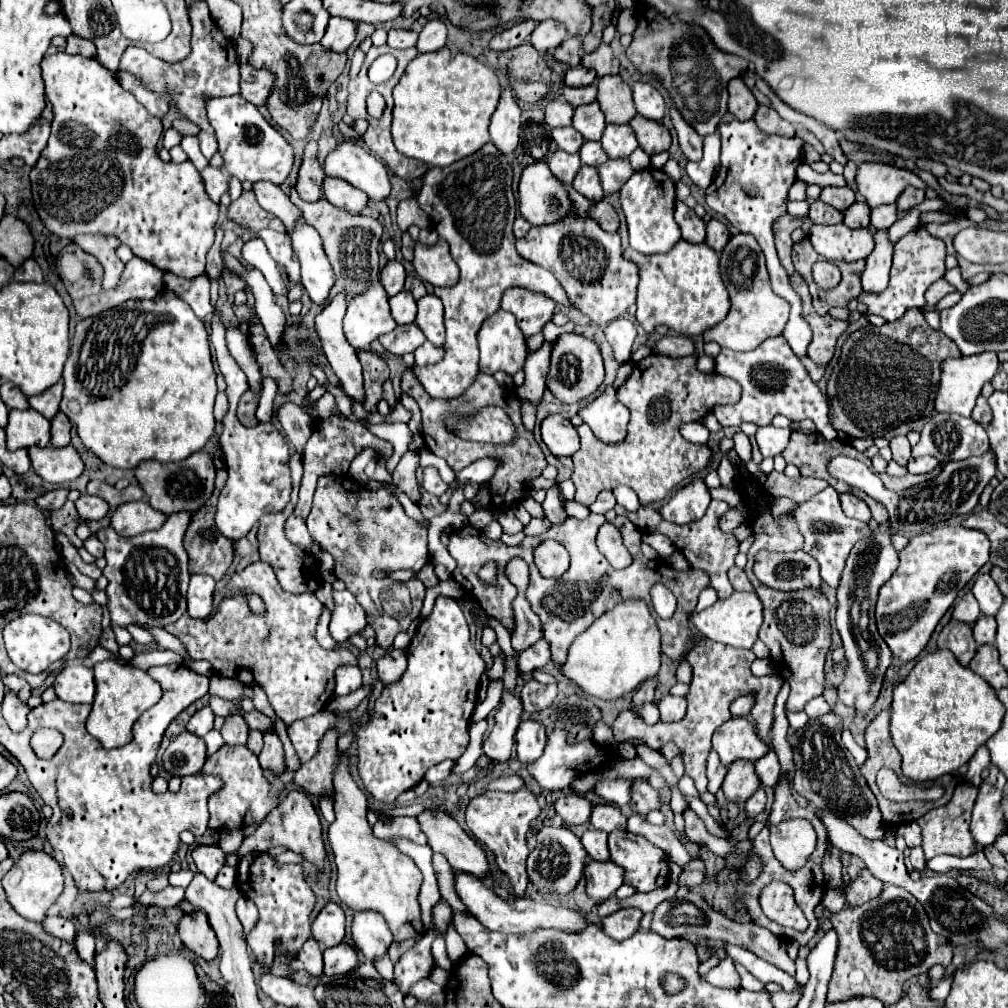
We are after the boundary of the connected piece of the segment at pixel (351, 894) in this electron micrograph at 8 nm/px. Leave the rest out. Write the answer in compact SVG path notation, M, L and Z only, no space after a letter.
M346 750L338 752L338 764L334 776L336 820L328 828L330 846L338 866L336 892L352 912L368 912L368 910L380 912L394 936L394 942L400 944L410 938L414 938L414 942L420 942L420 938L426 932L418 904L422 872L410 858L400 856L390 842L384 842L372 834L372 828L366 822L368 798L354 782L348 770L348 760L350 758Z

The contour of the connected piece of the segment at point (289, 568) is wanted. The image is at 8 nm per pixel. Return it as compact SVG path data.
M295 452L290 457L290 470L292 478L292 500L290 504L278 512L278 514L268 514L260 518L260 528L258 528L258 544L260 544L260 560L270 564L276 572L276 578L280 582L280 586L292 594L316 594L316 590L322 586L322 578L320 578L320 570L318 570L318 562L314 556L300 552L300 548L296 548L296 544L292 544L286 536L284 536L284 522L286 518L292 514L296 502L298 502L298 486L301 484L303 476L302 455Z

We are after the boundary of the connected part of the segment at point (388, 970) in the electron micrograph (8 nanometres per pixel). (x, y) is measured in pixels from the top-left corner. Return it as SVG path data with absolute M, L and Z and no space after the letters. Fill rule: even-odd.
M384 956L376 966L378 966L376 970L382 974L382 978L390 980L390 982L396 984L396 978L394 978L394 965L388 956Z

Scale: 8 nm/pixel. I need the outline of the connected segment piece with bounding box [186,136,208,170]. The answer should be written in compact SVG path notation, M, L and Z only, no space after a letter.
M194 136L194 146L192 148L188 148L188 160L198 168L198 170L202 170L202 168L206 168L208 166L208 160L202 156L202 152L198 152L200 150L200 146L198 146L198 140L196 140L196 136Z

